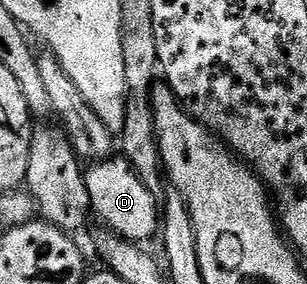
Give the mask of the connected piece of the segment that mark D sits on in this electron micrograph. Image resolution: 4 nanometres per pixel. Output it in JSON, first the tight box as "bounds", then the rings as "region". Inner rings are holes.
{"bounds":[84,158,162,242],"region":[[[109,158],[93,163],[92,169],[84,172],[86,190],[90,194],[92,212],[100,215],[100,220],[109,232],[117,232],[122,238],[145,242],[157,235],[162,224],[162,212],[157,197],[139,180],[138,174],[124,158]]]}

